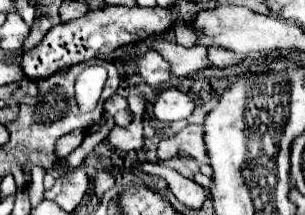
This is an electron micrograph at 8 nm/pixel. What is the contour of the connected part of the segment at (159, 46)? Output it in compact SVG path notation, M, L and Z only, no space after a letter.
M153 37L149 41L149 47L163 55L163 59L171 65L171 73L175 77L189 77L193 73L203 73L205 69L211 67L205 45L187 49L173 41L167 41L165 37Z

